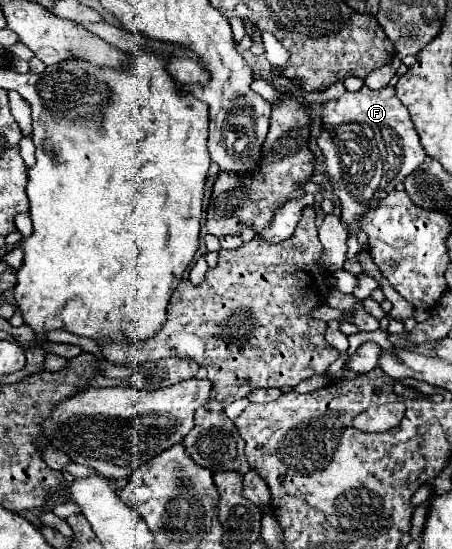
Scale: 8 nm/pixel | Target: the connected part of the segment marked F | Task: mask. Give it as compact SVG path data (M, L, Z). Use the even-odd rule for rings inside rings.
M361 87L355 93L345 91L339 99L321 103L321 133L317 147L325 157L325 173L331 179L339 199L341 223L353 231L353 223L375 209L407 175L411 175L427 157L407 107L397 99L395 87L373 91Z

